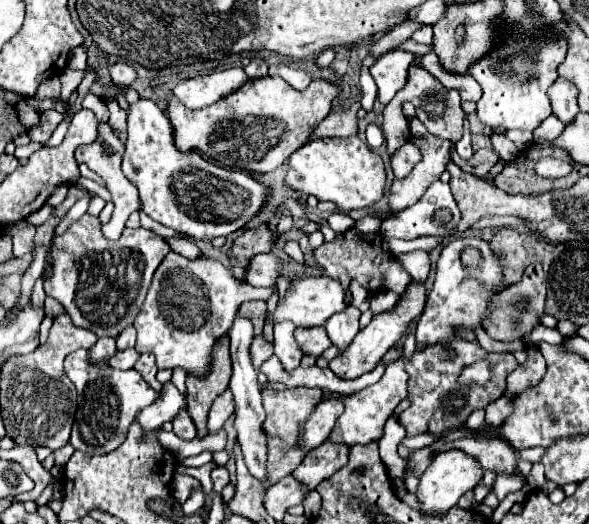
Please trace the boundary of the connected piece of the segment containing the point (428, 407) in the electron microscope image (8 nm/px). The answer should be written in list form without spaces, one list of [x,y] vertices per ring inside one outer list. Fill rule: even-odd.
[[[452,338],[450,344],[444,348],[442,348],[442,344],[434,344],[426,350],[417,350],[410,360],[404,362],[404,368],[410,374],[410,384],[408,384],[410,396],[408,398],[412,400],[412,406],[400,414],[400,424],[406,428],[408,436],[418,436],[418,434],[428,432],[428,430],[434,434],[440,434],[446,428],[460,426],[466,422],[466,418],[476,408],[486,408],[490,402],[498,400],[504,394],[506,376],[516,366],[518,366],[518,362],[510,352],[488,354],[477,341],[469,342],[460,340],[460,338],[456,338],[456,340]],[[478,360],[490,362],[492,378],[484,386],[478,386],[478,384],[462,386],[458,382],[458,378],[460,378],[464,366],[470,362],[478,362]],[[434,414],[438,414],[438,422],[434,420]]]

